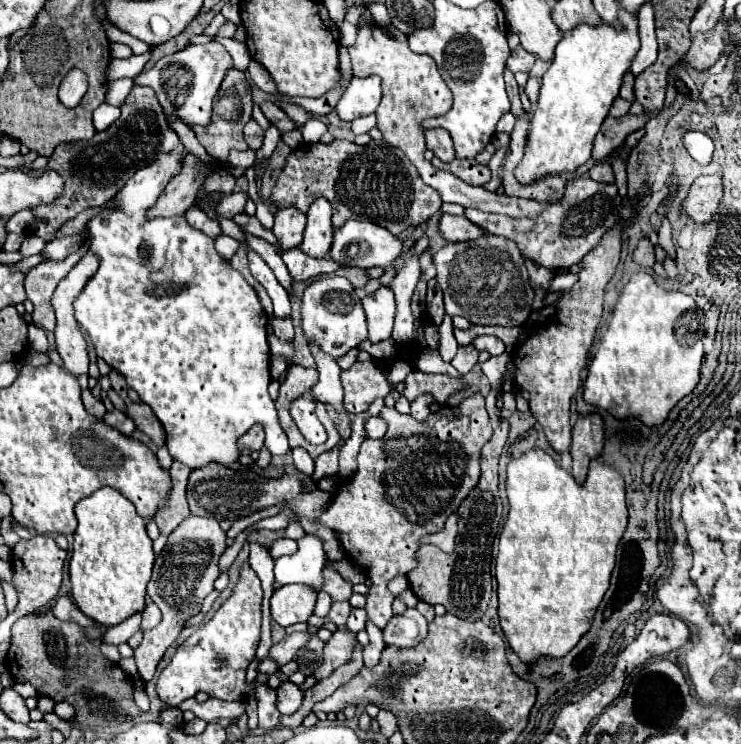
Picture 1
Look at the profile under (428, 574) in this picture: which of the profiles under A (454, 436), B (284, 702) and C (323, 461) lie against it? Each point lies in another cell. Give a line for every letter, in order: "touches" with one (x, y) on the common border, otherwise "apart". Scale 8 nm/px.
A: touches (479, 469)
B: apart
C: apart

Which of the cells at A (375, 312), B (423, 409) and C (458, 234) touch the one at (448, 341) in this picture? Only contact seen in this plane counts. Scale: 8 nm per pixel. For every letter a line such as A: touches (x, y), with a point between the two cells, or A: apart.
A: apart
B: apart
C: apart

